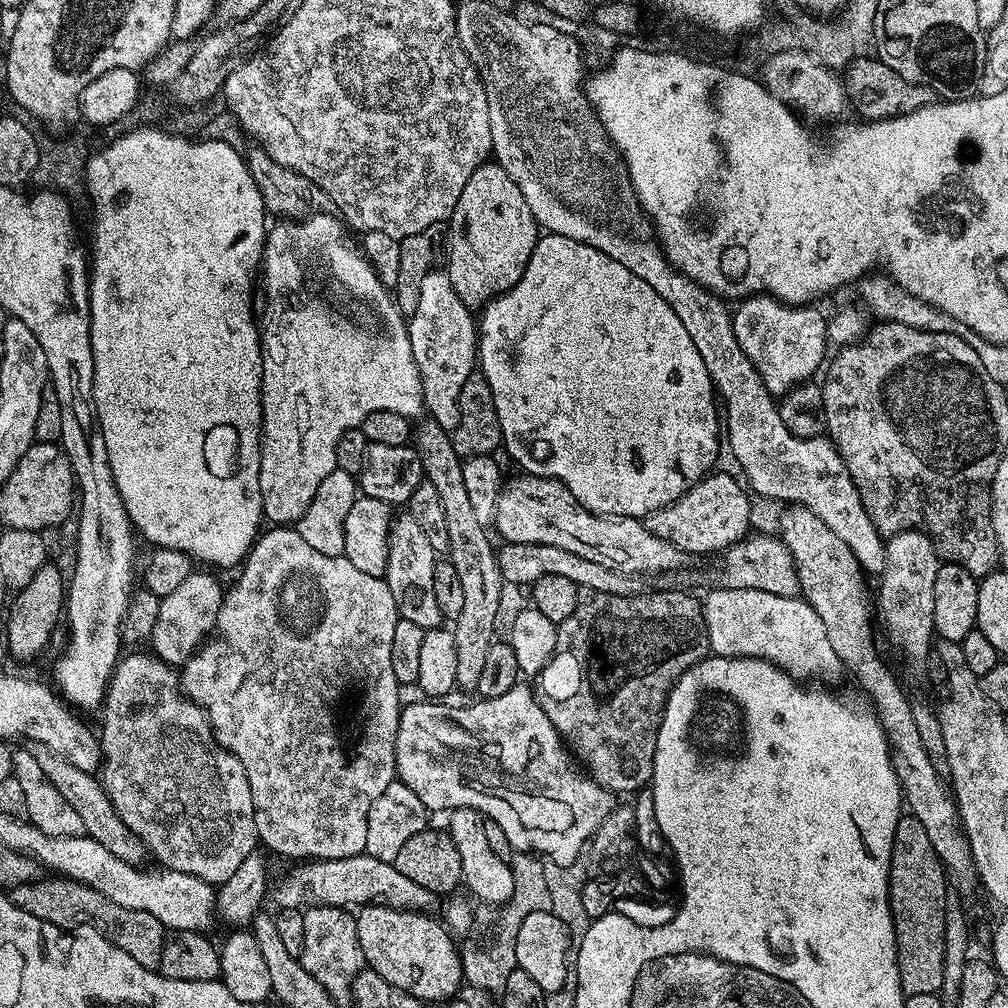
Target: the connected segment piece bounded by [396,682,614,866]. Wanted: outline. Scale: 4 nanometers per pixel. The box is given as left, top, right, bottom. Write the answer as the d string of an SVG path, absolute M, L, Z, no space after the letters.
M524 682L517 683L508 693L502 694L501 697L490 699L477 699L477 704L468 704L465 708L451 708L448 702L424 702L428 704L408 704L405 703L400 710L398 718L398 728L396 730L396 775L399 783L410 786L418 798L422 798L425 808L429 813L447 814L453 808L473 808L478 810L487 819L498 822L502 830L506 832L506 837L510 840L510 846L516 852L539 854L541 857L552 859L551 863L556 866L567 866L572 861L572 856L581 859L586 845L591 841L593 834L602 826L602 818L610 814L614 807L613 793L597 784L591 776L585 774L578 767L577 761L571 752L568 751L559 734L554 730L550 718L542 710L537 693L532 692L524 685Z

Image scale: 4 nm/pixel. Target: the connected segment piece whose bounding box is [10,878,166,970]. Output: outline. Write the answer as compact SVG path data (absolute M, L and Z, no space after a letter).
M41 878L31 884L19 884L17 888L11 889L12 903L26 910L26 914L65 930L91 929L93 933L114 942L114 946L126 950L126 954L130 954L130 958L134 958L134 962L142 967L159 969L166 929L162 922L158 922L158 918L154 918L154 914L146 914L146 910L130 910L126 906L118 906L118 902L110 902L106 894L76 880L50 879L54 880Z

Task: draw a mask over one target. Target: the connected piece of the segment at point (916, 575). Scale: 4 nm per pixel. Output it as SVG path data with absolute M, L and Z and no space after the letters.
M909 530L887 537L886 547L888 567L878 576L878 614L884 618L888 632L892 635L893 642L900 647L901 654L906 659L923 665L929 659L928 652L930 656L934 644L934 580L938 578L942 561L936 555L936 545L923 530Z

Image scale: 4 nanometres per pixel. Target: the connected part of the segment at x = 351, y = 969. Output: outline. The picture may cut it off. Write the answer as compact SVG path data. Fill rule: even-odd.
M325 904L303 909L303 914L306 934L302 937L302 950L298 957L300 964L310 978L316 978L334 997L337 1005L344 1006L352 1000L354 978L366 966L362 946L358 946L356 917L347 908L331 908Z

